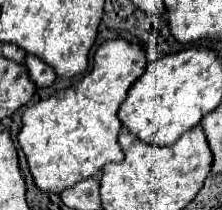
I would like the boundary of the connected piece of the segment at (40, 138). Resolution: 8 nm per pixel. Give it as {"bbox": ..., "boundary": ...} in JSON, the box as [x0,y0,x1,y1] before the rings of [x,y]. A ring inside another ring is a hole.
{"bbox":[17,39,147,193],"boundary":[[[109,39],[95,51],[95,65],[81,81],[25,109],[23,129],[17,139],[39,189],[61,193],[97,175],[107,163],[123,159],[117,141],[123,125],[117,111],[129,87],[147,69],[147,63],[147,51],[143,47],[125,39]]]}

